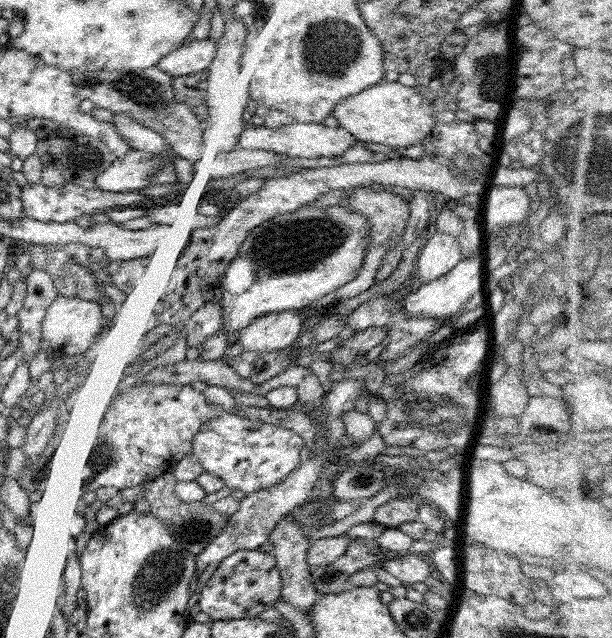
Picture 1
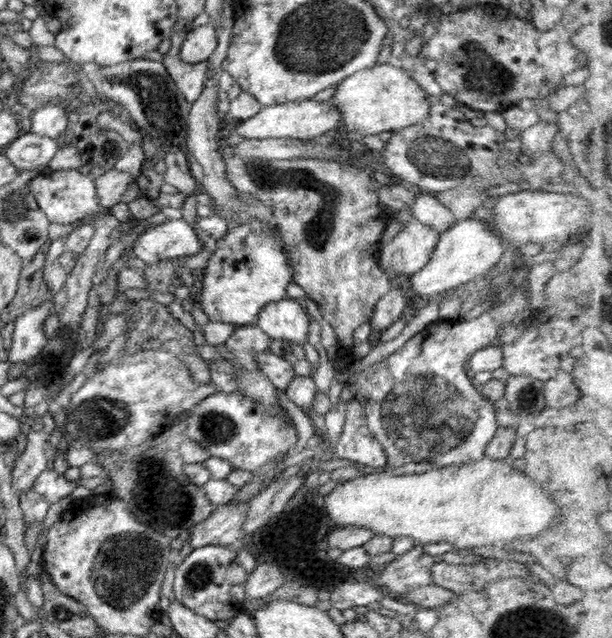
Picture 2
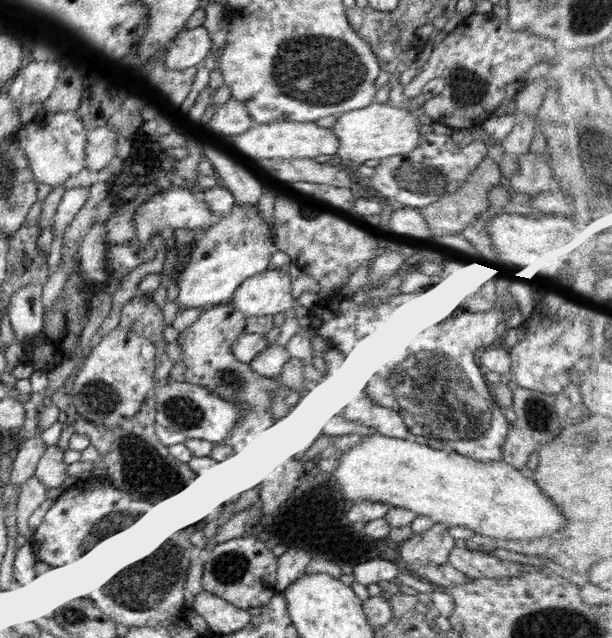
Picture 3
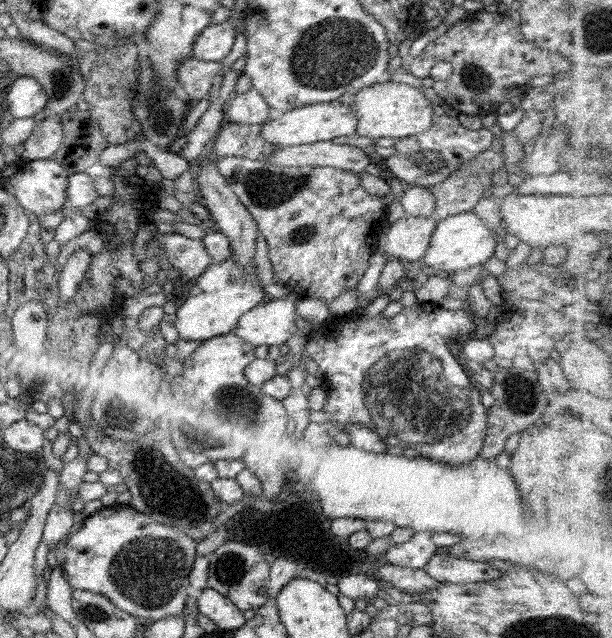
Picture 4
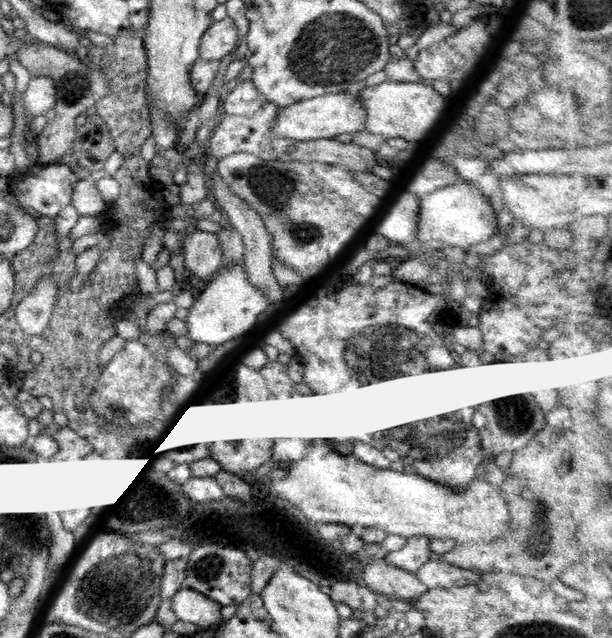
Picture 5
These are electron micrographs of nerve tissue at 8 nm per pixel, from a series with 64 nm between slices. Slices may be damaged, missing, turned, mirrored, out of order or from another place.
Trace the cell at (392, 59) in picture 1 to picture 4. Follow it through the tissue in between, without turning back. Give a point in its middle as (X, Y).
(401, 14)

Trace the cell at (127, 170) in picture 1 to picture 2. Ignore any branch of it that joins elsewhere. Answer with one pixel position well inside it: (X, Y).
(111, 186)

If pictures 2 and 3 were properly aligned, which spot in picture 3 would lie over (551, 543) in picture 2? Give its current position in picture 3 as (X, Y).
(574, 548)

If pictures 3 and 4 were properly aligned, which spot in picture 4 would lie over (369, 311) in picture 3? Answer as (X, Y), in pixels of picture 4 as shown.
(366, 337)

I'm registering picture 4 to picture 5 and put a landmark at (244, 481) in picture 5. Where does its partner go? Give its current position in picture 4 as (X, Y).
(265, 483)

